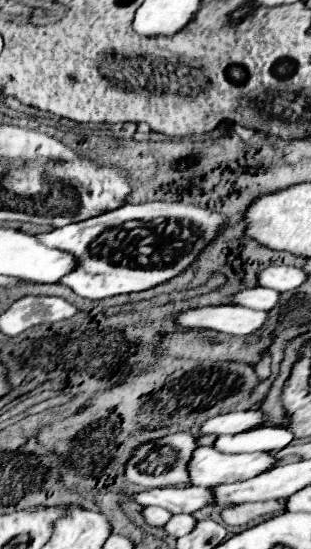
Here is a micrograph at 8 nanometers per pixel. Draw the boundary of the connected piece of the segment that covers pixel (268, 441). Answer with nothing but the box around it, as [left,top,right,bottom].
[213,426,293,452]

